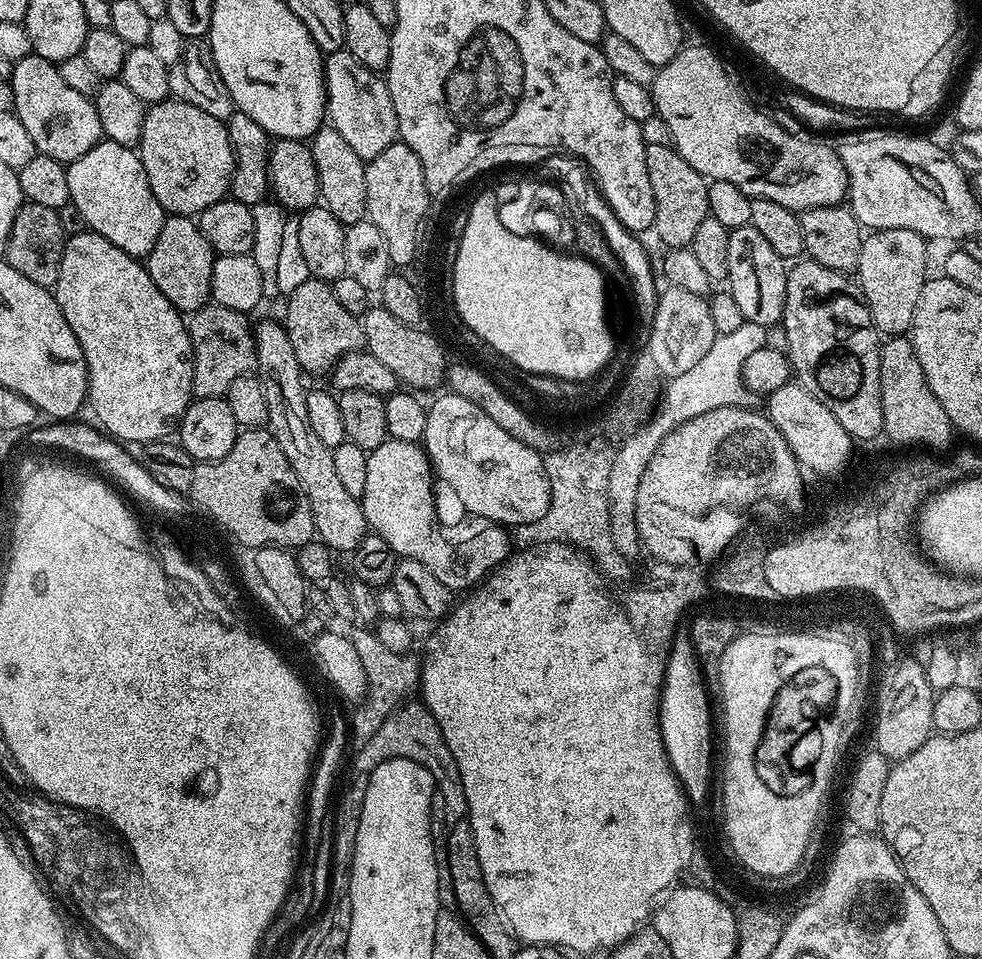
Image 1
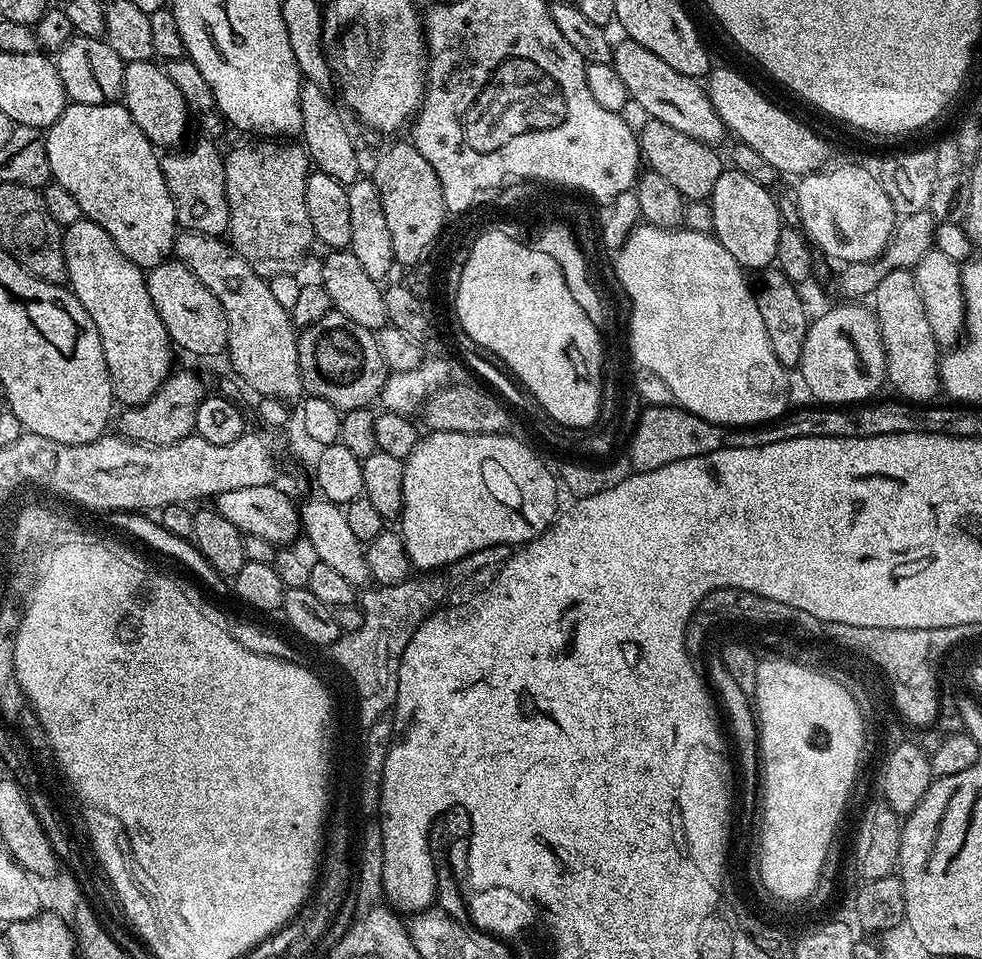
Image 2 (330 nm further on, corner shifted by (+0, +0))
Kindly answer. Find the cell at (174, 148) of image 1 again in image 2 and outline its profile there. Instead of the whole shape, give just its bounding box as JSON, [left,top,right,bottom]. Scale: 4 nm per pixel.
[122,60,190,150]

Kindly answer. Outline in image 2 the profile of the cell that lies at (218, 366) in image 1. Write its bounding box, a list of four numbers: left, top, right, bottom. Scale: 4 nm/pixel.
[119,371,206,444]

